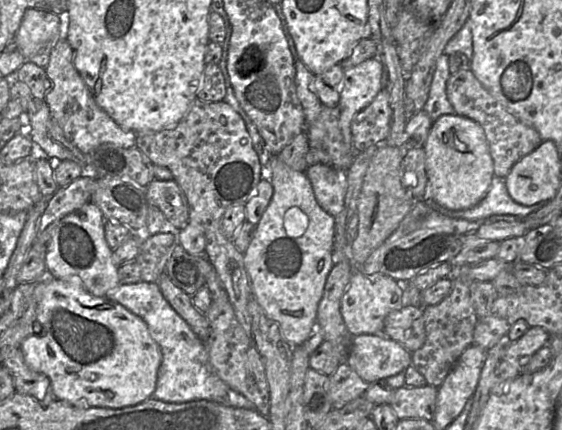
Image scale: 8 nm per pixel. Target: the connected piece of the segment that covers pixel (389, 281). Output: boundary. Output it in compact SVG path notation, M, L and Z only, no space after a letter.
M354 265L340 304L340 312L347 330L352 336L382 334L385 317L404 306L402 283L384 274L364 274Z

